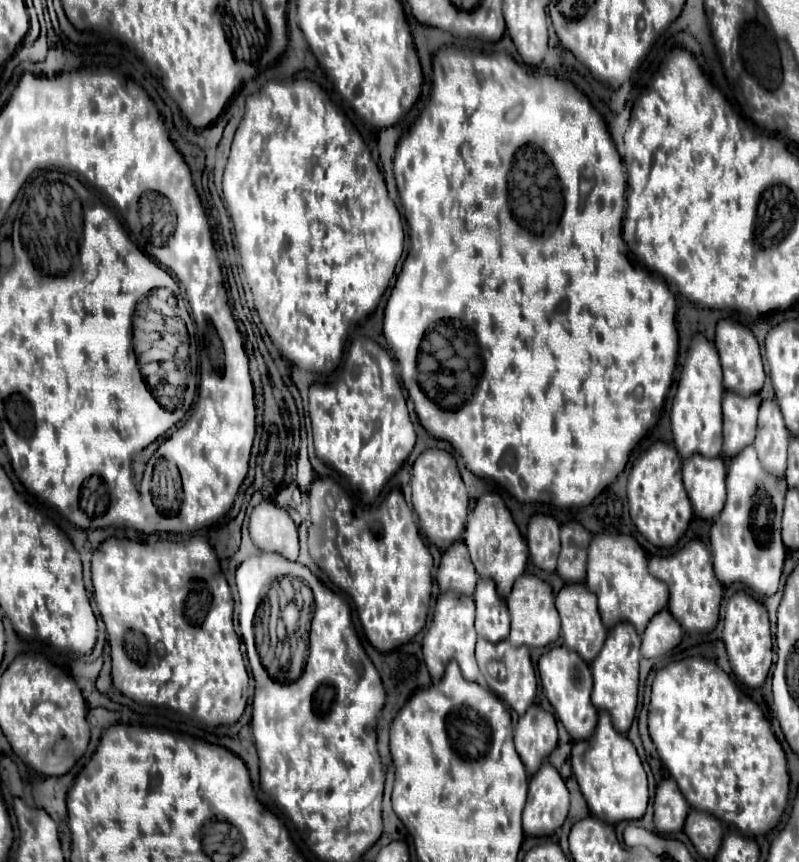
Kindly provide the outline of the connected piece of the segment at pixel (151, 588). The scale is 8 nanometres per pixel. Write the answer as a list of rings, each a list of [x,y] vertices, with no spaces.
[[[109,537],[93,551],[91,577],[95,603],[109,635],[115,689],[137,703],[167,705],[207,725],[239,721],[249,697],[249,675],[241,641],[233,629],[233,595],[205,537],[155,545]]]

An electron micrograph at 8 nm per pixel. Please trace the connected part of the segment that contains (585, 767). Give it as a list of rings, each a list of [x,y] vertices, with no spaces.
[[[599,711],[599,721],[589,739],[581,739],[573,743],[571,751],[571,765],[581,787],[581,793],[589,805],[589,811],[605,821],[605,823],[619,823],[625,819],[641,819],[647,803],[649,803],[649,789],[647,789],[647,773],[643,763],[637,755],[635,745],[621,733],[611,727],[611,719],[607,711]]]

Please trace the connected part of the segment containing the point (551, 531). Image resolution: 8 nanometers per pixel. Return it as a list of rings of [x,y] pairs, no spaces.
[[[533,515],[527,525],[527,543],[531,559],[545,571],[555,571],[559,523],[551,515]]]

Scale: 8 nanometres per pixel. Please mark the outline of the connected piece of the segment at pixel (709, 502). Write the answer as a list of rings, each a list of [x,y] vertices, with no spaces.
[[[699,453],[691,455],[683,461],[683,485],[689,493],[689,499],[693,503],[695,515],[703,519],[713,519],[721,513],[721,507],[725,505],[725,463],[721,457],[703,457]]]

